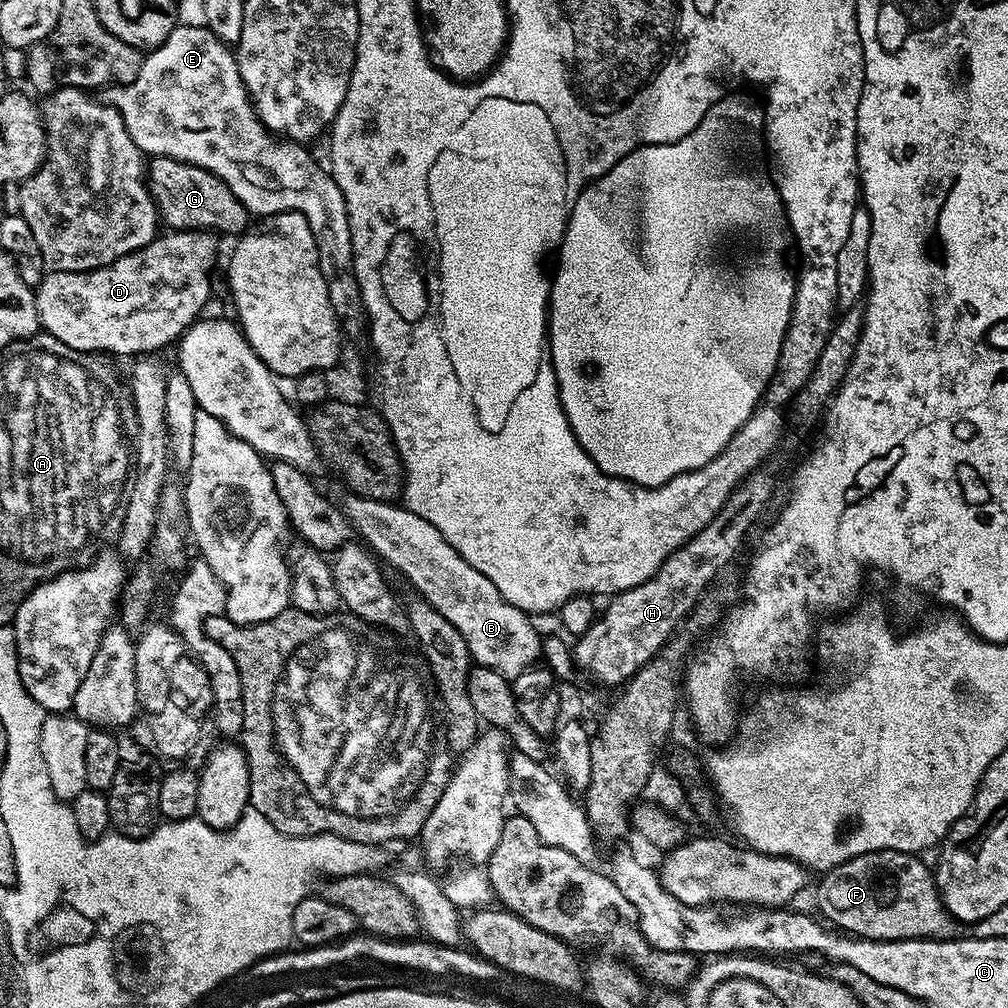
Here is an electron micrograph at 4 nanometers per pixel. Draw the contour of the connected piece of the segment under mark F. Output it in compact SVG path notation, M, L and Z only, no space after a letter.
M894 850L868 851L861 856L841 859L837 868L819 877L820 885L816 888L816 904L821 912L819 915L829 925L853 936L865 936L867 940L953 939L957 935L957 921L952 919L942 902L933 869L927 868L920 859L919 855Z

